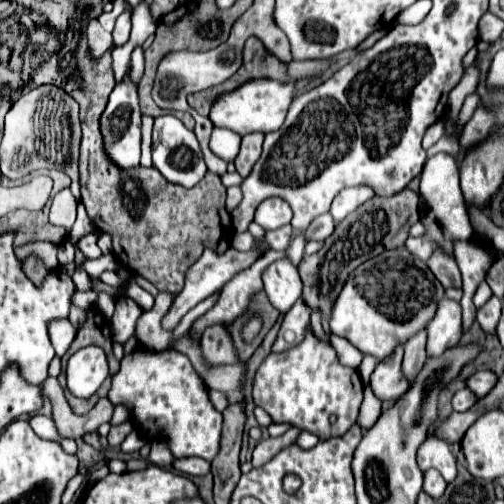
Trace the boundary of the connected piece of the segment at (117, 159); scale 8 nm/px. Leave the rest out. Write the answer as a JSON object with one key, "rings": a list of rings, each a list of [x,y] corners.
{"rings":[[[130,69],[120,83],[116,83],[110,93],[110,101],[106,111],[102,113],[102,135],[106,153],[120,169],[130,169],[140,163],[140,101],[138,101],[138,85],[130,79]]]}

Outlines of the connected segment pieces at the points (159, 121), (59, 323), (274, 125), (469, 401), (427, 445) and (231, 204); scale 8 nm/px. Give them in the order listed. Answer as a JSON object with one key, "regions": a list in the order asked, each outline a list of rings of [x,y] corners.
{"regions":[[[[162,115],[162,117],[156,117],[156,121],[154,121],[152,161],[154,161],[154,167],[170,183],[182,185],[182,187],[194,187],[208,173],[208,167],[204,163],[204,155],[202,155],[202,149],[200,149],[196,135],[190,129],[186,129],[184,123],[180,119],[176,119],[174,115]]],[[[56,319],[48,323],[48,335],[52,341],[52,347],[56,349],[56,355],[62,357],[66,349],[70,347],[76,337],[76,330],[68,319]]],[[[254,79],[246,85],[242,85],[240,89],[218,97],[212,105],[210,121],[214,123],[214,127],[224,127],[224,129],[230,129],[238,135],[246,135],[252,131],[268,133],[268,131],[274,131],[282,125],[286,111],[290,107],[290,101],[295,96],[294,85],[284,85],[284,83],[278,83],[272,79]]],[[[464,387],[454,395],[452,407],[454,407],[454,411],[468,411],[468,409],[472,409],[476,405],[476,401],[478,401],[478,397],[474,393],[470,393],[468,387]]],[[[428,437],[420,449],[418,449],[418,467],[422,473],[426,473],[428,469],[436,469],[442,473],[442,477],[446,479],[446,483],[452,483],[458,475],[456,469],[456,457],[450,451],[450,445],[442,439],[436,437]]],[[[233,186],[227,189],[226,208],[232,212],[242,200],[242,191],[240,186]]]]}

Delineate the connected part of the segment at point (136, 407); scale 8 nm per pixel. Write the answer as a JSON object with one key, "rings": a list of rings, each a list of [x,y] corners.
{"rings":[[[136,349],[130,355],[124,355],[120,361],[120,371],[112,375],[112,387],[108,391],[108,399],[112,401],[112,405],[124,405],[130,411],[132,423],[144,441],[168,443],[172,455],[178,459],[202,457],[206,461],[212,461],[220,451],[224,415],[214,409],[204,379],[194,371],[190,359],[184,353],[178,353],[174,349],[164,349],[164,351]]]}

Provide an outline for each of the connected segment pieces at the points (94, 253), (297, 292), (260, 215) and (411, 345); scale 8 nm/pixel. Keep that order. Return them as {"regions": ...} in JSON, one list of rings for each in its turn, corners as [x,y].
{"regions":[[[[96,229],[96,231],[92,231],[90,235],[86,235],[86,237],[78,243],[78,247],[82,249],[82,253],[84,253],[88,259],[96,259],[96,257],[102,255],[102,253],[100,253],[100,247],[98,247],[98,237],[100,237],[100,231]]],[[[288,257],[272,263],[264,275],[264,291],[270,303],[284,315],[302,295],[302,281],[298,269],[290,263]]],[[[266,199],[258,209],[256,209],[256,217],[254,221],[262,227],[262,229],[278,229],[288,225],[292,219],[292,209],[286,201],[282,199]]],[[[426,329],[418,335],[414,335],[410,341],[406,341],[404,345],[404,361],[402,361],[402,373],[408,379],[408,383],[414,381],[414,377],[418,377],[418,373],[422,371],[424,363],[426,363]]]]}

